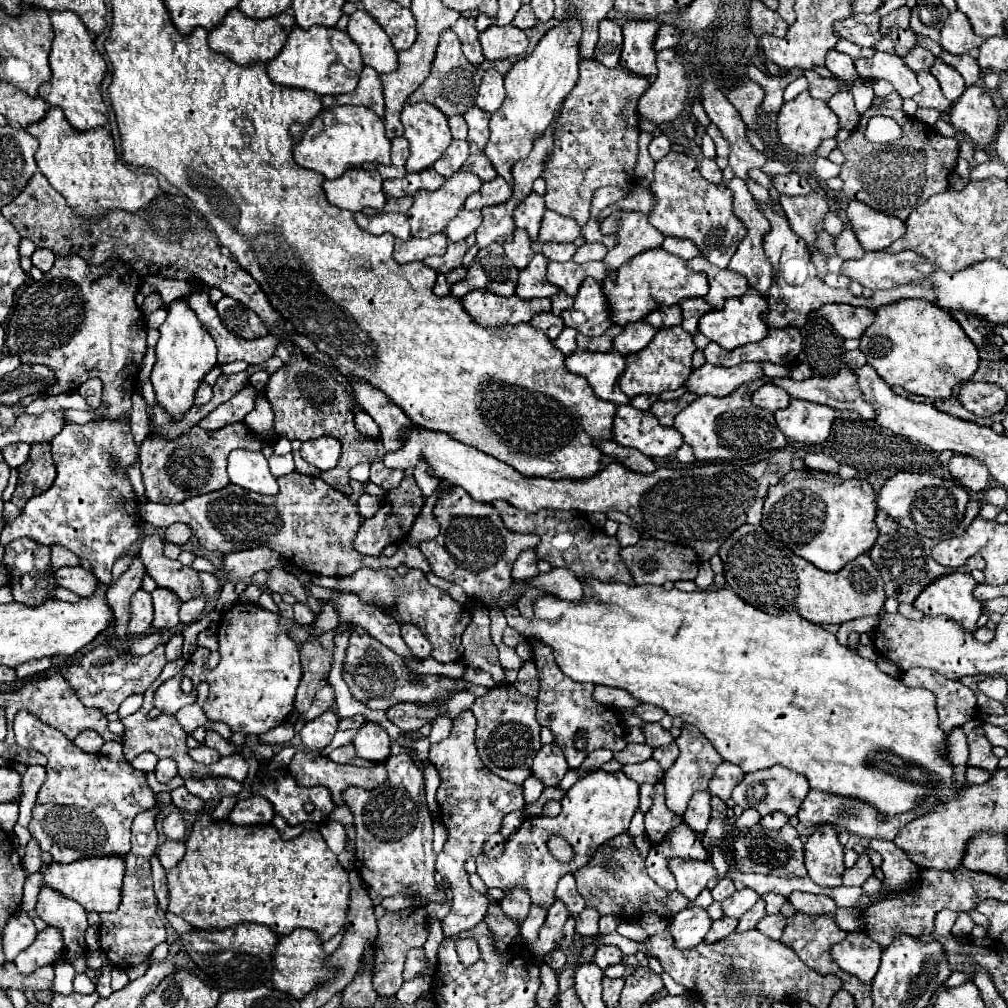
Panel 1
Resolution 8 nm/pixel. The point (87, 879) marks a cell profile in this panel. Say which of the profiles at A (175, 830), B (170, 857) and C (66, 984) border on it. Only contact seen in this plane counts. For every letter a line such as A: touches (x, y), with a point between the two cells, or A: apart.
A: apart
B: apart
C: apart

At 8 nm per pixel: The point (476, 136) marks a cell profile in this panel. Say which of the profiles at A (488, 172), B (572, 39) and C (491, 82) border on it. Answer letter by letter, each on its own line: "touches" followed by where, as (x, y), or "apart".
A: touches (476, 144)
B: touches (489, 131)
C: touches (482, 109)

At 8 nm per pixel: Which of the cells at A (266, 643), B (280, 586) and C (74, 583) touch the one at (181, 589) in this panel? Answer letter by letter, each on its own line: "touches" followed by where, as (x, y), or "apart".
A: apart
B: apart
C: apart

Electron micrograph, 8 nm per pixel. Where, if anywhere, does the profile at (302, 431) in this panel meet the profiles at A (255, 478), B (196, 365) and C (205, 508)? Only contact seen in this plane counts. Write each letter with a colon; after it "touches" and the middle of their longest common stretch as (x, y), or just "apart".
A: apart
B: apart
C: touches (332, 487)

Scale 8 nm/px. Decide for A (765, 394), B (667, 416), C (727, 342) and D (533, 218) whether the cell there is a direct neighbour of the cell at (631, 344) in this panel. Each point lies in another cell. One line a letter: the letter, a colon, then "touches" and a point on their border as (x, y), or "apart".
A: apart
B: apart
C: apart
D: apart

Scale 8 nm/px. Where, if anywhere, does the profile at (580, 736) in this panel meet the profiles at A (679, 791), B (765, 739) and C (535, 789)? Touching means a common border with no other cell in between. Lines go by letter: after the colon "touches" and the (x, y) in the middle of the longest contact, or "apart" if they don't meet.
A: apart
B: touches (558, 665)
C: apart

